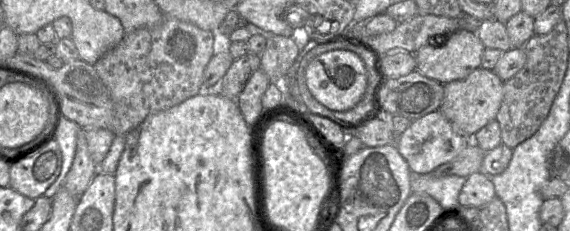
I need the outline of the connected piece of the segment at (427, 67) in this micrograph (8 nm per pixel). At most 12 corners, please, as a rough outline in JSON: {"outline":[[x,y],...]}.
{"outline":[[460,29],[414,53],[416,70],[442,85],[481,67],[486,47]]}

